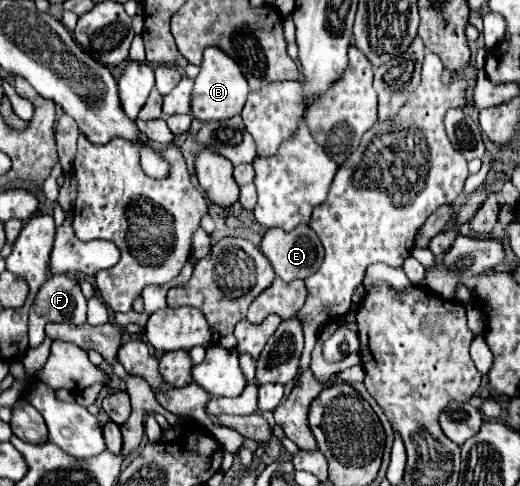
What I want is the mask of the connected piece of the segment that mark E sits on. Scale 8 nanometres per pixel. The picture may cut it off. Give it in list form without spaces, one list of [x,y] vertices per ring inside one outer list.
[[[300,224],[290,232],[270,228],[262,238],[260,250],[284,282],[312,276],[324,258],[322,244],[308,224]]]

